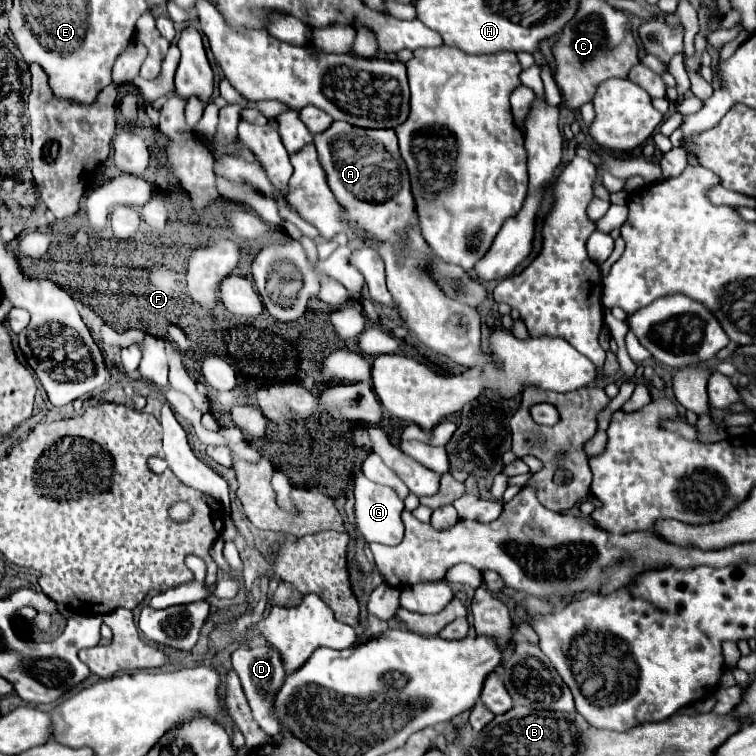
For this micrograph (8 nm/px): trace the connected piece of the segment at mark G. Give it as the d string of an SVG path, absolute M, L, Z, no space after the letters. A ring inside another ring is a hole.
M362 471L356 474L354 481L354 510L356 510L358 530L364 534L366 542L380 542L380 544L386 544L386 546L400 544L402 538L404 538L404 524L400 520L400 512L404 510L404 502L388 486L370 482Z

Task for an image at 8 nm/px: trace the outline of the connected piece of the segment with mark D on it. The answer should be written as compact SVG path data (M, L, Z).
M240 646L234 654L232 654L232 668L238 674L244 694L248 698L248 704L252 708L252 716L258 722L258 726L268 734L268 736L276 736L280 732L278 722L272 718L272 700L274 694L278 692L278 688L284 682L284 666L282 666L282 658L278 654L278 650L270 648L270 646L258 646L258 648L250 648L250 646Z

